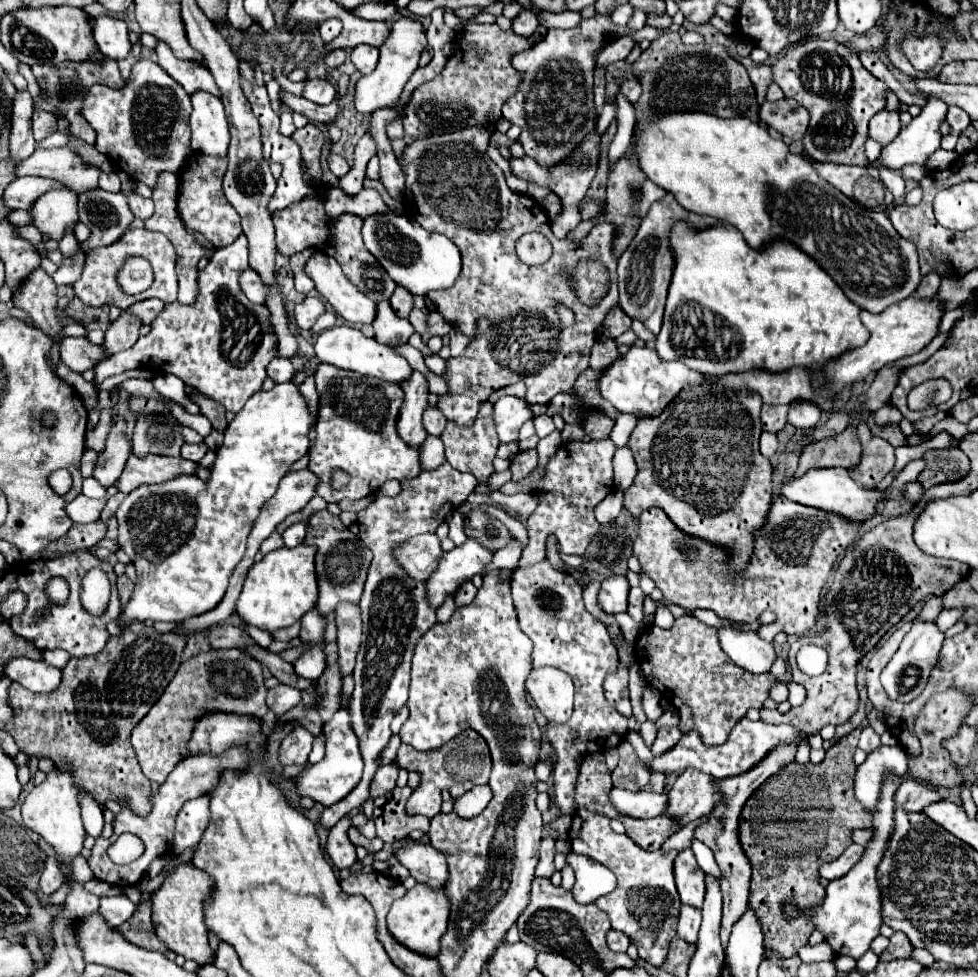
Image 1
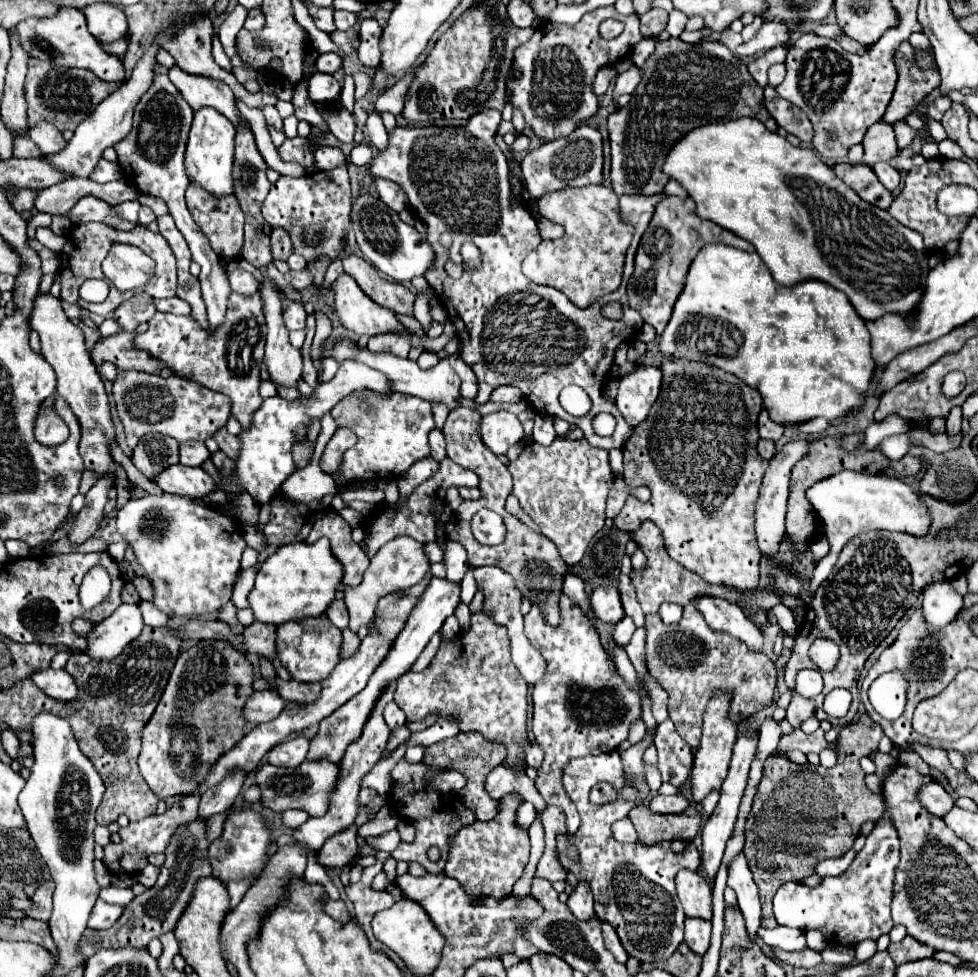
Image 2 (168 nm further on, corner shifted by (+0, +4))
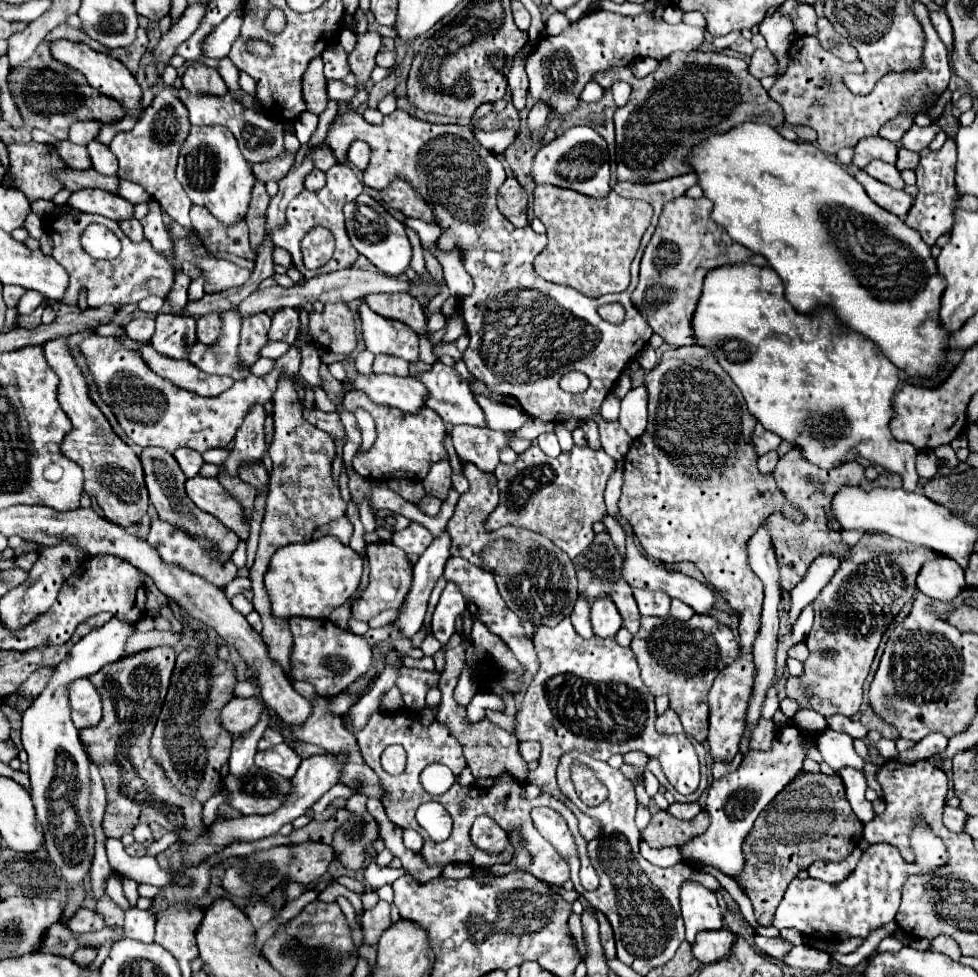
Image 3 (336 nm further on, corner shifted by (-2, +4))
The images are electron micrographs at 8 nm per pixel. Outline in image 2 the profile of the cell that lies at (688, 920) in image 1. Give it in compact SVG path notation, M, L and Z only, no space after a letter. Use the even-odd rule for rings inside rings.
M686 920L686 936L684 942L688 948L700 956L706 954L710 946L710 934L712 934L712 924L704 920Z

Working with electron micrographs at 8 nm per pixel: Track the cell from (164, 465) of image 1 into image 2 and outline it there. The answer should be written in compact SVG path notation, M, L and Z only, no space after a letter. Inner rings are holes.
M182 464L166 468L166 472L162 472L154 484L158 484L168 494L194 496L198 500L216 492L216 482L212 476L208 476L202 468L182 468Z

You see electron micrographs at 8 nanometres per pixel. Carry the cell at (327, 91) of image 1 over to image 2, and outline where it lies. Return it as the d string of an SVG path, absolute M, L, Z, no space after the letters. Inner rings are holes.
M316 72L308 80L308 94L318 104L334 102L340 96L340 92L342 92L342 84L332 74Z

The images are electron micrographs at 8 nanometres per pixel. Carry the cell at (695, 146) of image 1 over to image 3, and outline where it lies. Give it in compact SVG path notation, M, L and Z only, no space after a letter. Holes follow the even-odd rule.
M748 122L748 124L738 124L736 128L732 128L732 132L722 132L720 136L710 136L708 140L704 140L704 144L700 144L700 148L692 148L692 156L688 156L688 164L692 164L692 170L698 176L698 184L704 190L704 196L708 200L712 200L712 204L714 204L712 220L716 224L720 224L722 228L726 228L728 236L732 240L736 240L738 244L750 248L756 254L764 254L764 258L768 260L768 266L774 268L784 282L786 300L798 312L812 312L816 306L830 306L848 328L874 340L880 346L882 354L898 368L902 368L902 370L906 368L906 374L910 374L910 376L932 376L938 370L938 366L944 364L944 360L946 360L944 344L946 344L948 332L940 328L938 310L940 310L940 298L942 298L942 292L946 288L946 282L940 280L940 276L938 276L934 258L930 254L930 246L924 244L922 236L916 230L908 228L902 218L898 218L898 216L886 212L884 208L880 208L878 204L874 204L866 196L866 192L858 184L858 180L854 180L854 176L844 172L844 168L838 162L830 160L824 152L820 152L820 148L816 144L790 142L766 124Z

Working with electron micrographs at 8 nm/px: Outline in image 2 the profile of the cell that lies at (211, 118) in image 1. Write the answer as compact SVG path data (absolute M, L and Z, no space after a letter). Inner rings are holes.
M202 108L194 114L194 122L186 146L186 160L184 160L186 176L190 184L200 186L214 198L224 198L228 194L234 194L234 176L232 176L234 136L236 136L234 126L220 112L214 112L212 108Z

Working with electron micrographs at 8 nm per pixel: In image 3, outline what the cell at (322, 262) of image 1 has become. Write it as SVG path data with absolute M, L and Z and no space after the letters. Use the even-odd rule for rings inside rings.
M366 302L360 304L362 338L370 352L400 356L408 362L418 360L418 336L412 328L404 328L398 320L384 320L384 316L372 312Z

